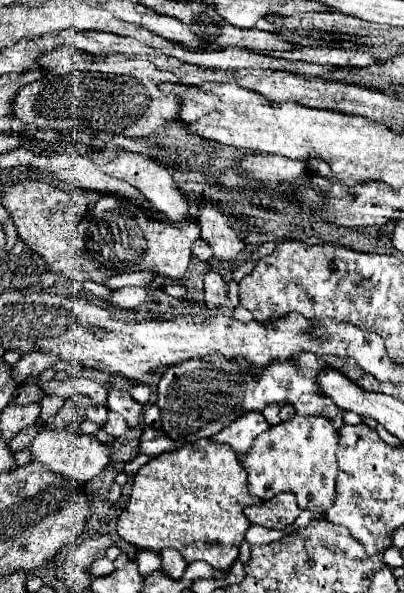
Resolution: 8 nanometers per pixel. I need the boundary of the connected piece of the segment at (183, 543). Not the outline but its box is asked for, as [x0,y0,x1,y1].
[117,439,301,571]

